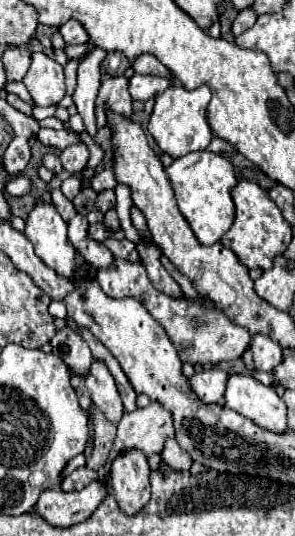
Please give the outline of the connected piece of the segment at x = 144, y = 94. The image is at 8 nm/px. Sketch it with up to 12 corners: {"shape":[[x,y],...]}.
{"shape":[[133,75],[129,93],[147,101],[173,85],[173,77]]}

